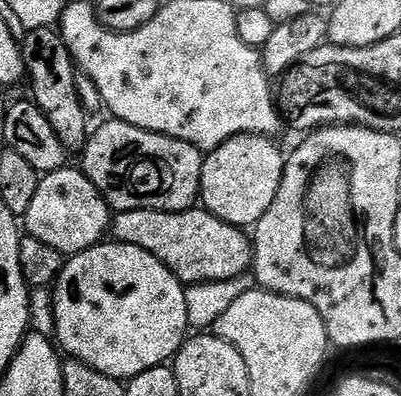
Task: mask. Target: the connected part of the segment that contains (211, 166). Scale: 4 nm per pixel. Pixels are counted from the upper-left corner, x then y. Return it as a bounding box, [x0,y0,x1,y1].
[198,133,286,227]

